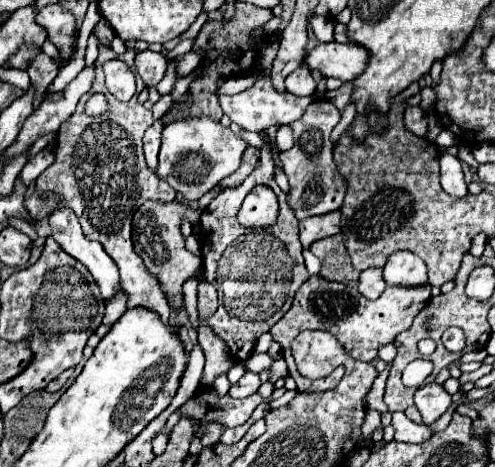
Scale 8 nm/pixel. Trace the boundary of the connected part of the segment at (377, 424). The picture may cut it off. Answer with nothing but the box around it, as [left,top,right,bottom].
[360,410,384,449]

